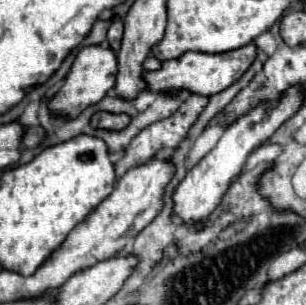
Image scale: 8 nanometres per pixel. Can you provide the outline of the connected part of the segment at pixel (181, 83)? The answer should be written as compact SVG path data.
M248 43L236 51L228 51L228 53L184 53L180 59L172 59L172 61L162 61L162 67L158 71L144 71L142 79L148 87L148 91L154 93L178 93L178 91L190 91L196 95L216 95L220 91L224 91L226 87L230 87L230 83L238 81L242 77L242 73L252 65L256 57L256 45Z

